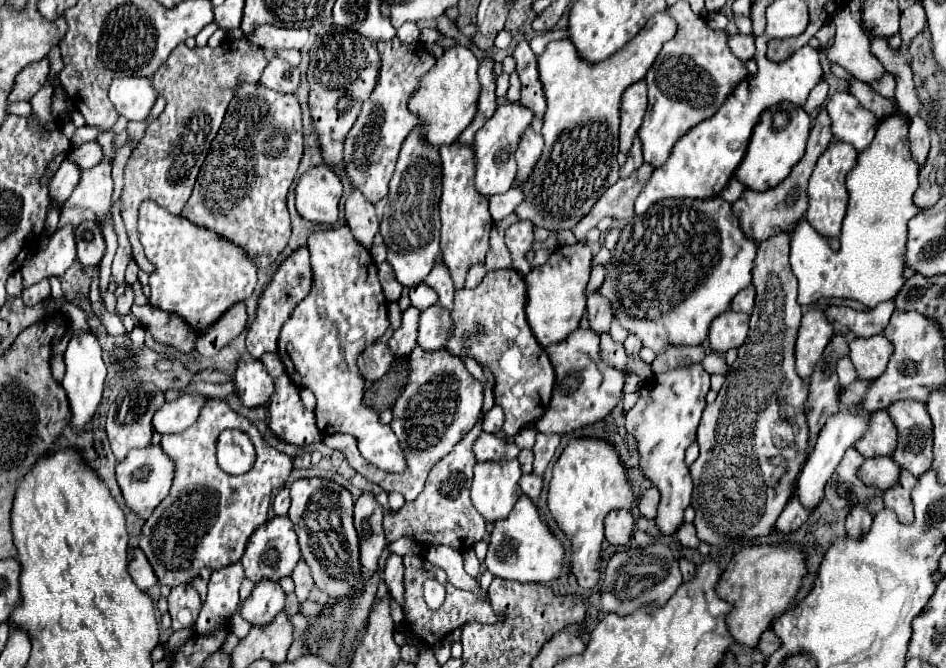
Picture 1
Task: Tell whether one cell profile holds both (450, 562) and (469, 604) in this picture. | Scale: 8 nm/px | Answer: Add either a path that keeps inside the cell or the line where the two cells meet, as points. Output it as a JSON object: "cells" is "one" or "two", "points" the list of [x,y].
{"cells":"two","points":[[423,554],[425,560],[432,562],[446,572],[447,580],[454,587],[480,593]]}

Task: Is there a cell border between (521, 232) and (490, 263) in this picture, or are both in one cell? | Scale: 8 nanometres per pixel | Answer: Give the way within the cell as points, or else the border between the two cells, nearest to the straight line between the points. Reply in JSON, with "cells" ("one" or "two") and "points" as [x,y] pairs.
{"cells":"two","points":[[512,268],[512,258],[505,244],[505,234],[508,227],[511,227],[519,220]]}

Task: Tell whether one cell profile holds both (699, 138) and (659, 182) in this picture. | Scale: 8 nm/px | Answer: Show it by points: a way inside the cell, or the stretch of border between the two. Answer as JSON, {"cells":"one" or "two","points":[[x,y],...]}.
{"cells":"one","points":[[699,178]]}

